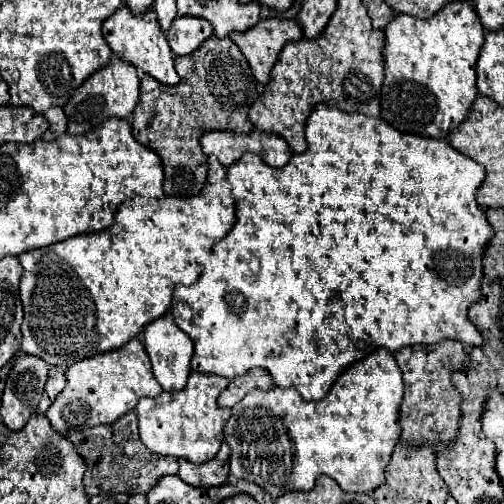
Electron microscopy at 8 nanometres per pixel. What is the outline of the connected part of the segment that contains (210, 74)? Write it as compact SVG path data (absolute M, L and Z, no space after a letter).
M209 37L195 53L175 57L181 83L163 87L153 77L141 81L141 99L133 111L133 135L147 149L155 151L165 169L165 195L195 197L207 179L207 155L199 139L207 131L249 133L253 129L247 113L249 101L259 99L257 81L239 47L231 39Z

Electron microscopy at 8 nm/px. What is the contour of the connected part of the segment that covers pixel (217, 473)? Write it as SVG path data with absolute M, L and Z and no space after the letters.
M223 443L219 453L201 465L179 459L179 473L185 483L193 487L219 487L227 483L229 477L229 445Z

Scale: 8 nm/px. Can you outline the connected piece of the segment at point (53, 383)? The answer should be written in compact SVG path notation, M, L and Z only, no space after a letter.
M49 367L49 379L47 379L47 385L45 385L45 391L43 391L43 399L37 405L39 415L45 415L45 411L55 401L55 397L63 391L63 387L65 387L65 371L63 371L63 367Z

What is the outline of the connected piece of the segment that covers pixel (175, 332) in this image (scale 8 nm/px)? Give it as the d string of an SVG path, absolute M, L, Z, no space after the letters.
M167 313L163 315L163 319L159 317L159 321L153 321L147 325L147 329L143 329L143 345L151 359L153 375L161 383L163 391L181 391L187 385L187 377L191 373L189 361L193 355L193 343L187 337L187 333L179 331L173 317Z

